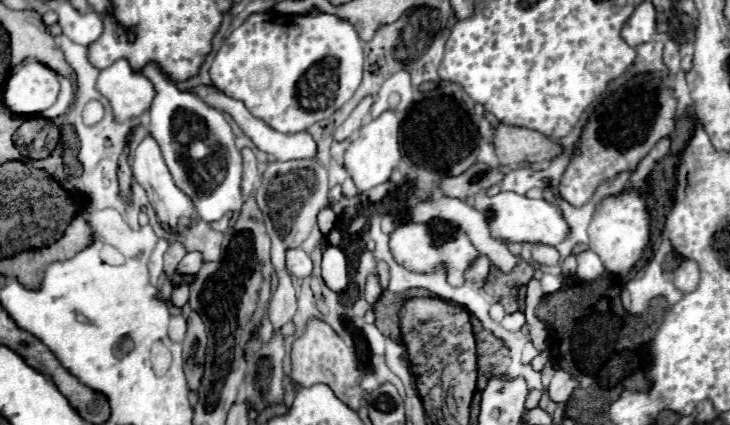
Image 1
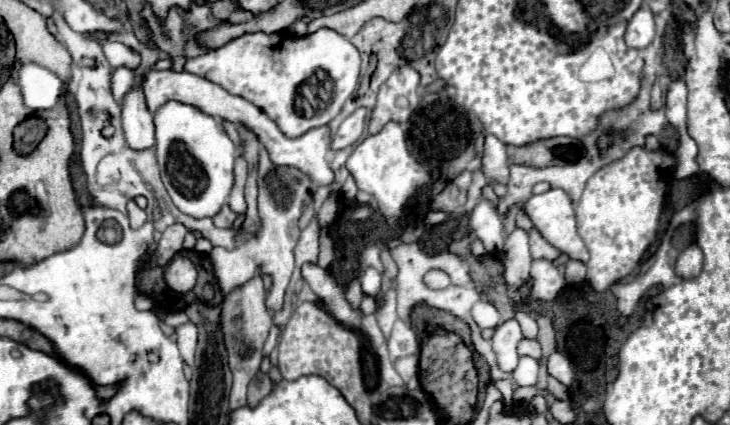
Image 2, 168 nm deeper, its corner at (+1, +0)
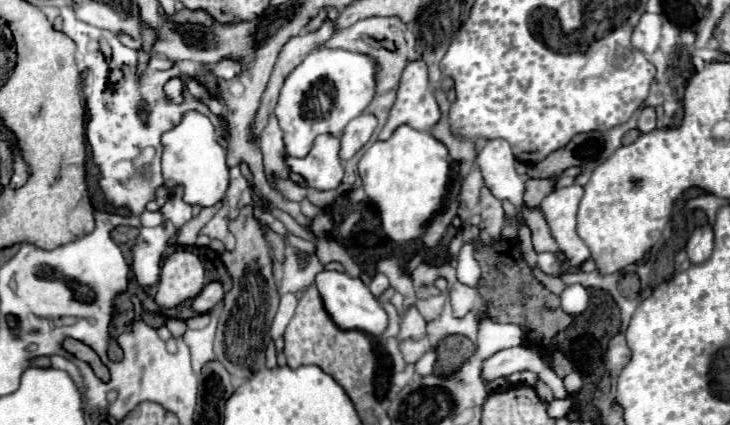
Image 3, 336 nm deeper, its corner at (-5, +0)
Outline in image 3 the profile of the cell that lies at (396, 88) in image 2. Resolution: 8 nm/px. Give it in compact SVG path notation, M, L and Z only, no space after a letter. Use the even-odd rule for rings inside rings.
M421 60L409 62L401 74L397 98L389 112L387 124L379 132L379 140L387 140L401 124L415 130L431 130L439 116L439 106L427 80L427 66Z

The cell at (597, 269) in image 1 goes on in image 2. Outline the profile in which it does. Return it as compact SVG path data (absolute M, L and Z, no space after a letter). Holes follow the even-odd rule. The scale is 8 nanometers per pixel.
M551 188L545 194L531 196L523 204L527 216L533 220L535 228L553 244L559 252L573 260L587 262L589 252L575 228L575 208L569 194L561 188Z

